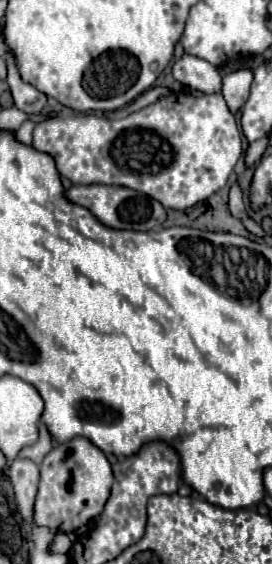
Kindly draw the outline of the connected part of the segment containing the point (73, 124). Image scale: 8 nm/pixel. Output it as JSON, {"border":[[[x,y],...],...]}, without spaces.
{"border":[[[185,91],[171,93],[123,119],[105,119],[99,115],[57,115],[35,127],[33,147],[51,153],[59,173],[75,185],[123,185],[157,199],[165,209],[189,209],[219,191],[227,183],[235,163],[243,153],[235,117],[227,109],[223,95],[191,95]]]}

